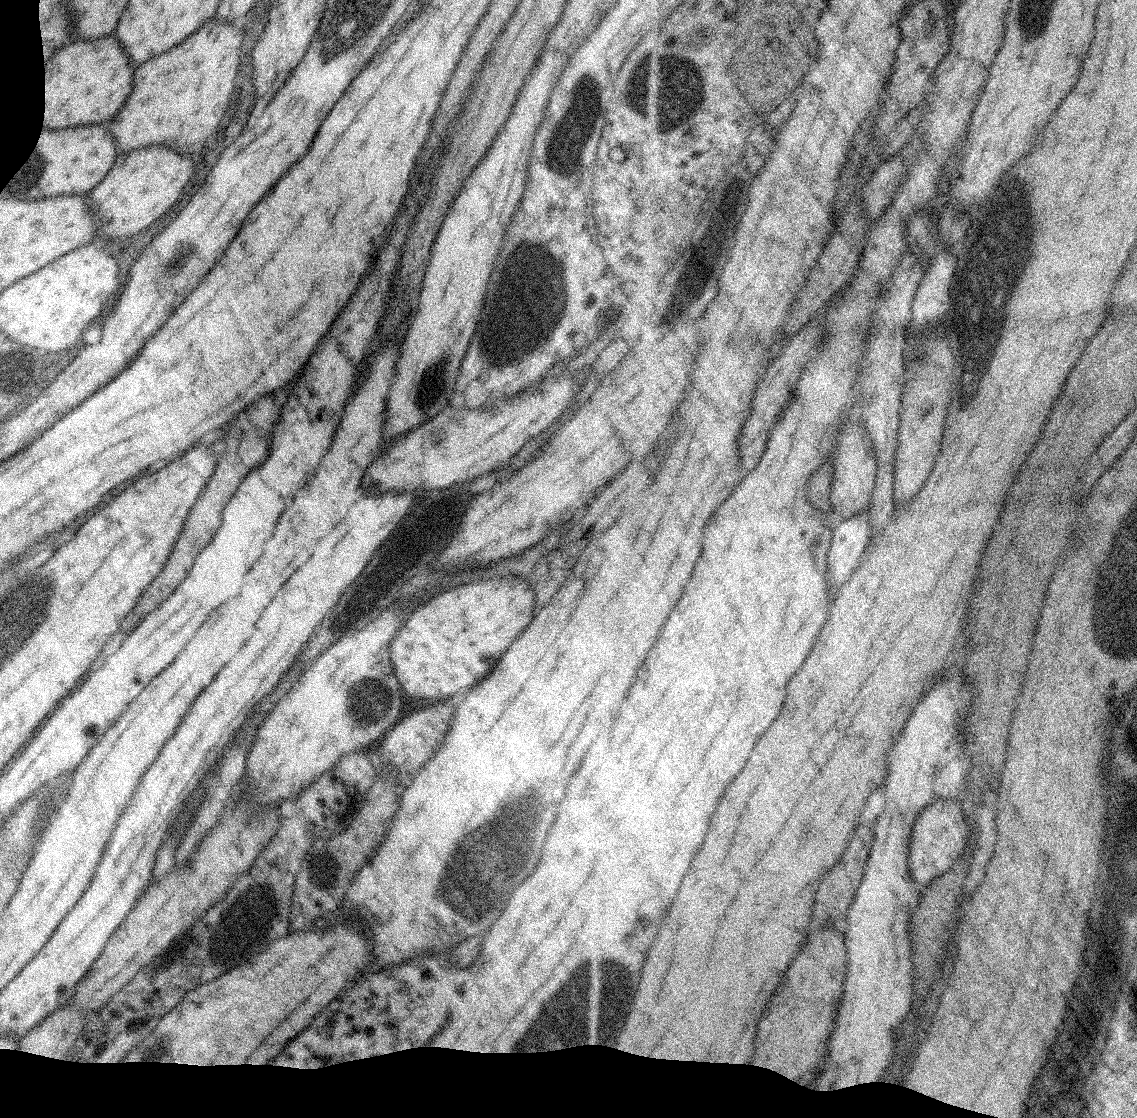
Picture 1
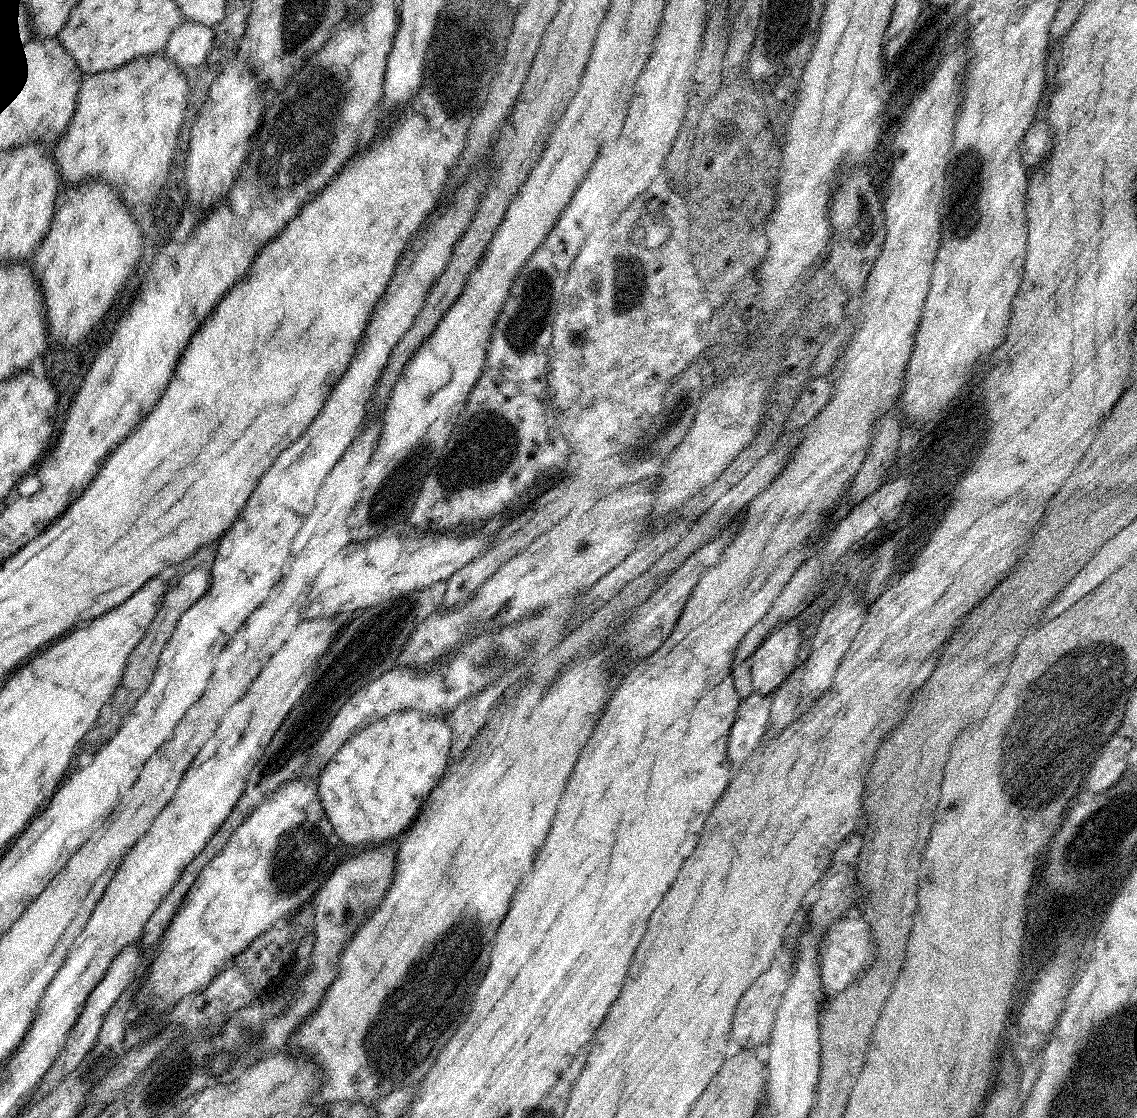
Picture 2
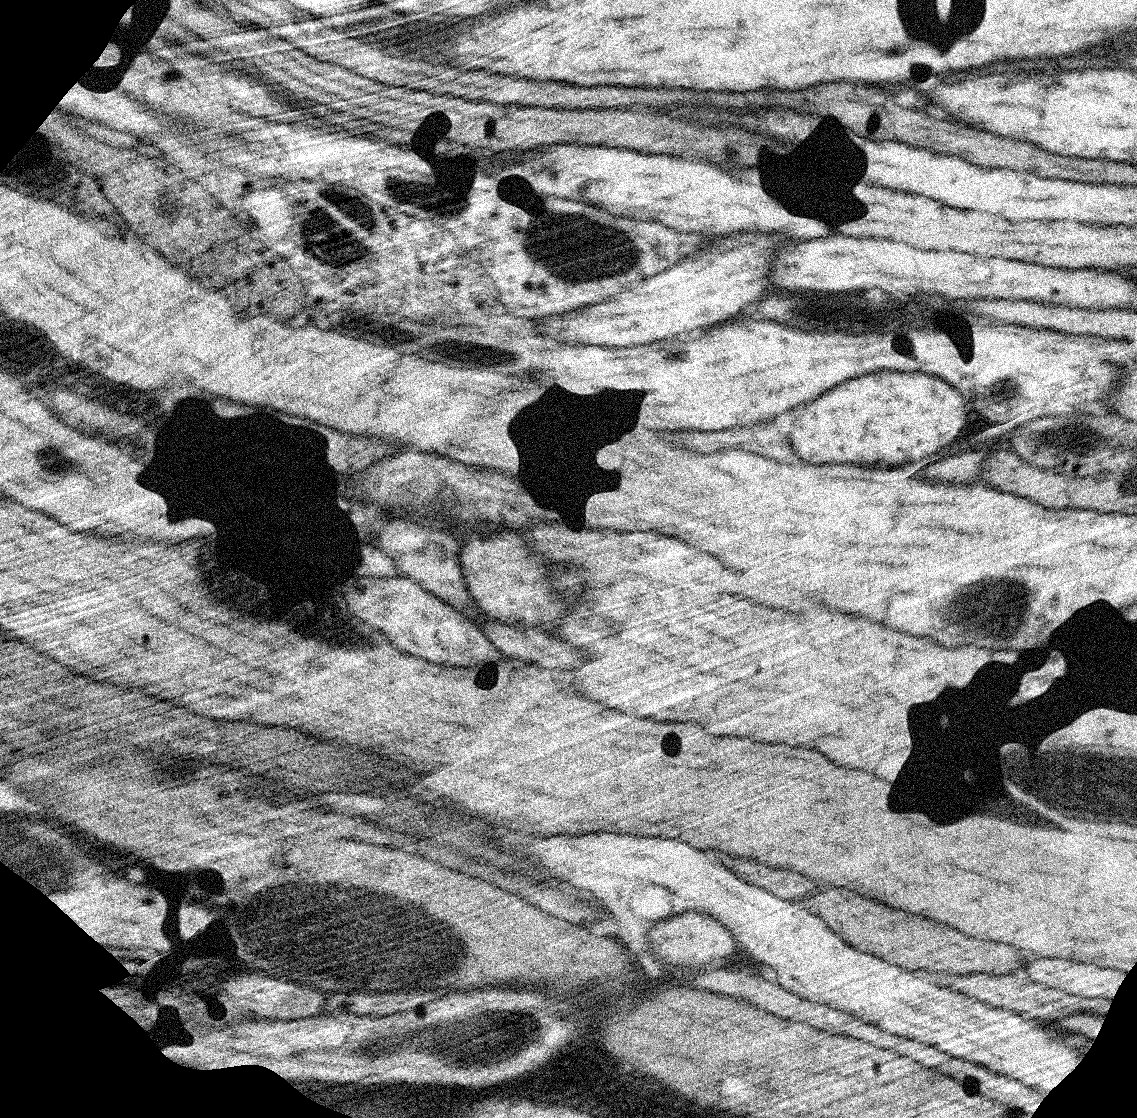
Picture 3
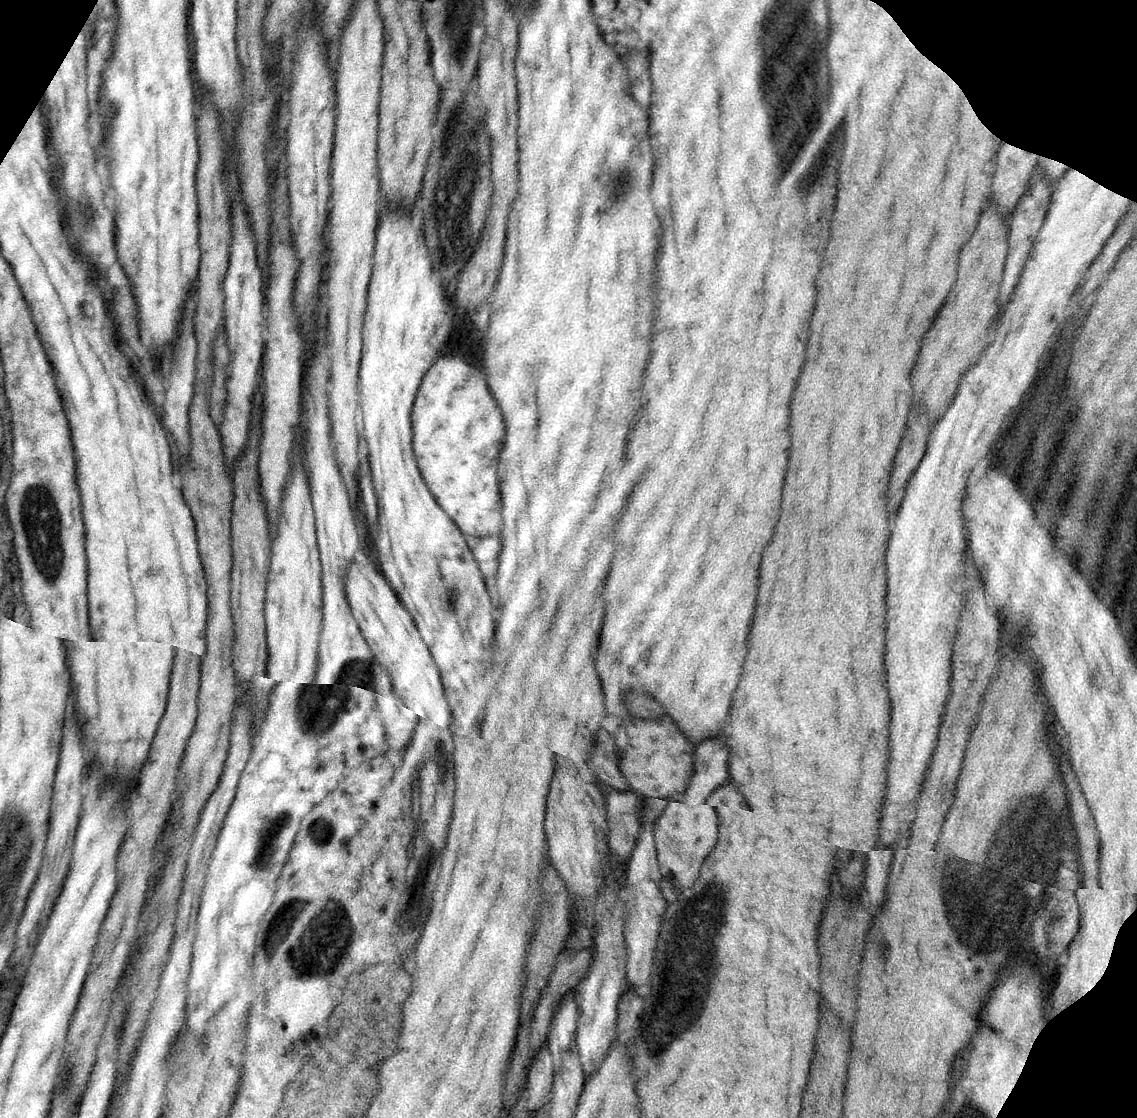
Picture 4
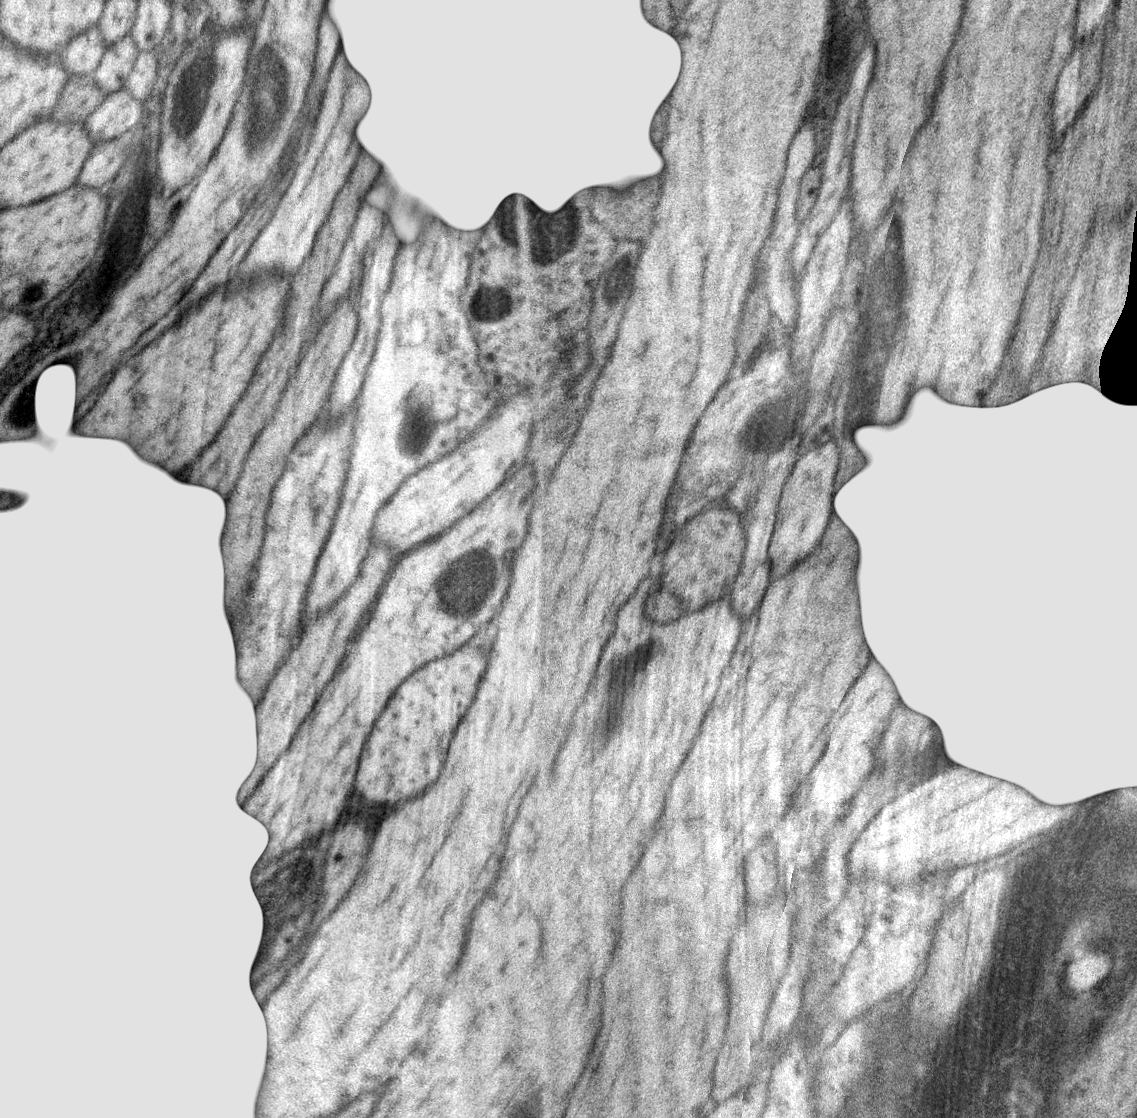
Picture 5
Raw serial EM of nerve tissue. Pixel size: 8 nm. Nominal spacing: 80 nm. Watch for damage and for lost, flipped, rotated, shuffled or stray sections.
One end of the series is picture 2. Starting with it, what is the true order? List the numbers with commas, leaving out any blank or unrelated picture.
2, 1, 3, 4, 5

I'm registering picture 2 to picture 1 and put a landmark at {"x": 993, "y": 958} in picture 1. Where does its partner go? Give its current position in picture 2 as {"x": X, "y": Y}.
{"x": 899, "y": 1068}

